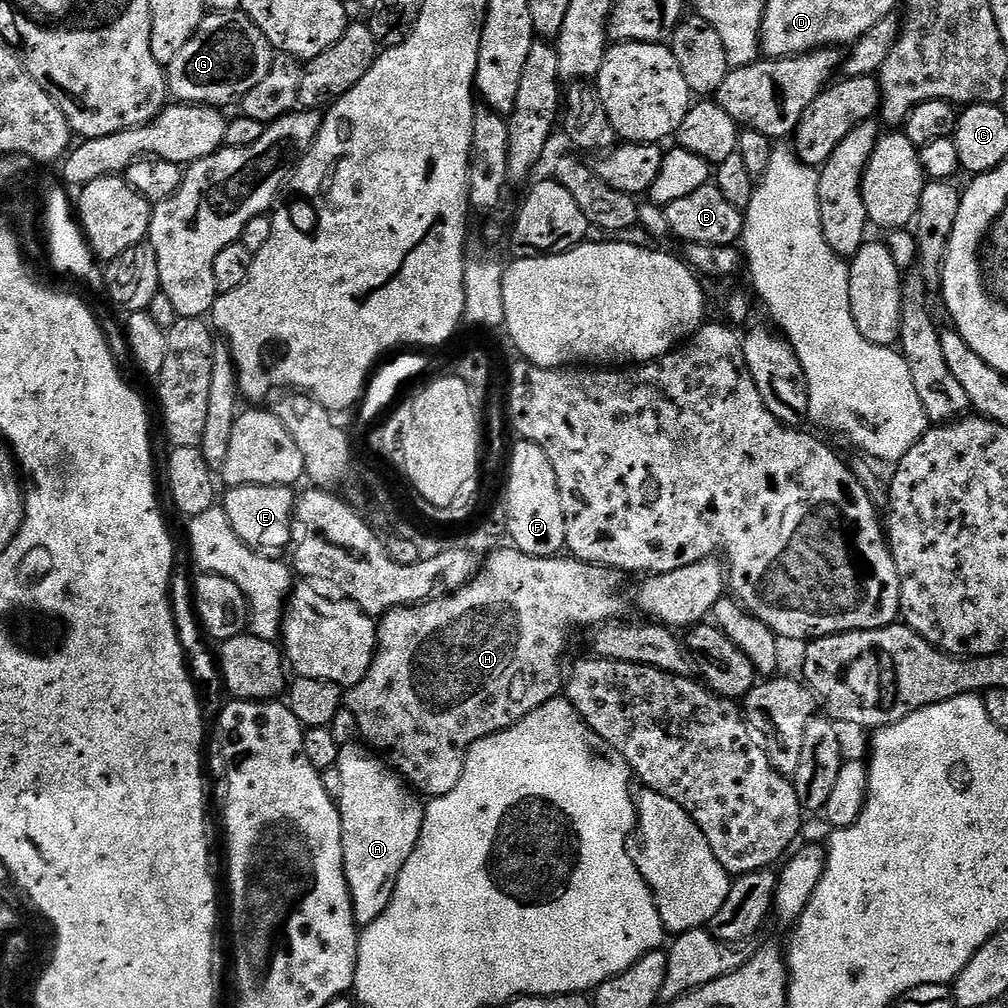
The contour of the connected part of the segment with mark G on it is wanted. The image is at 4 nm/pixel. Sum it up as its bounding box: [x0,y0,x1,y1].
[166,11,273,106]

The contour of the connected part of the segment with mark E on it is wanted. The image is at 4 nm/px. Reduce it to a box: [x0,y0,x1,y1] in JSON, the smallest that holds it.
[222,484,297,554]

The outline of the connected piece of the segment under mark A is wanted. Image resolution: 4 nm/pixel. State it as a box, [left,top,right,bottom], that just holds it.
[334,743,417,897]

